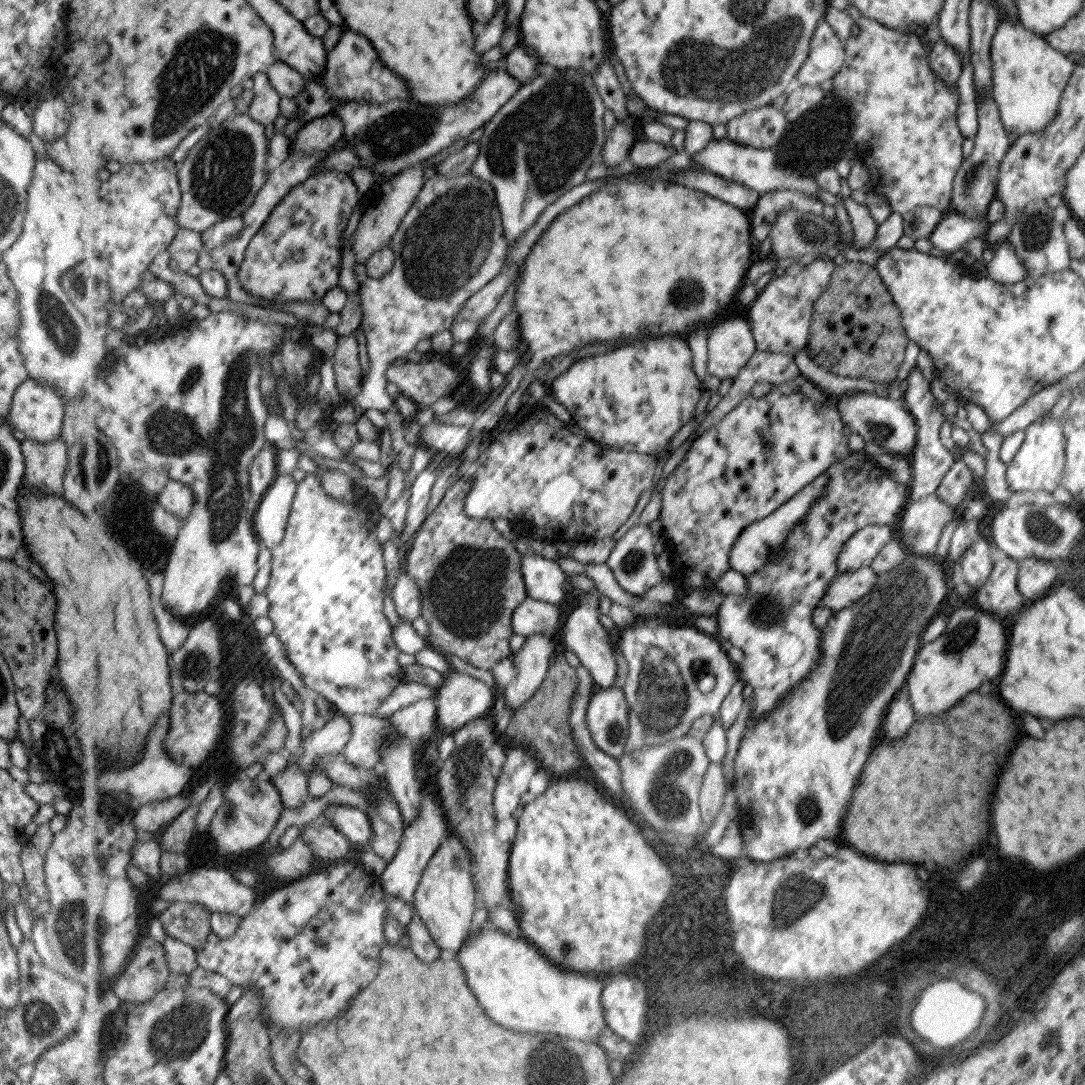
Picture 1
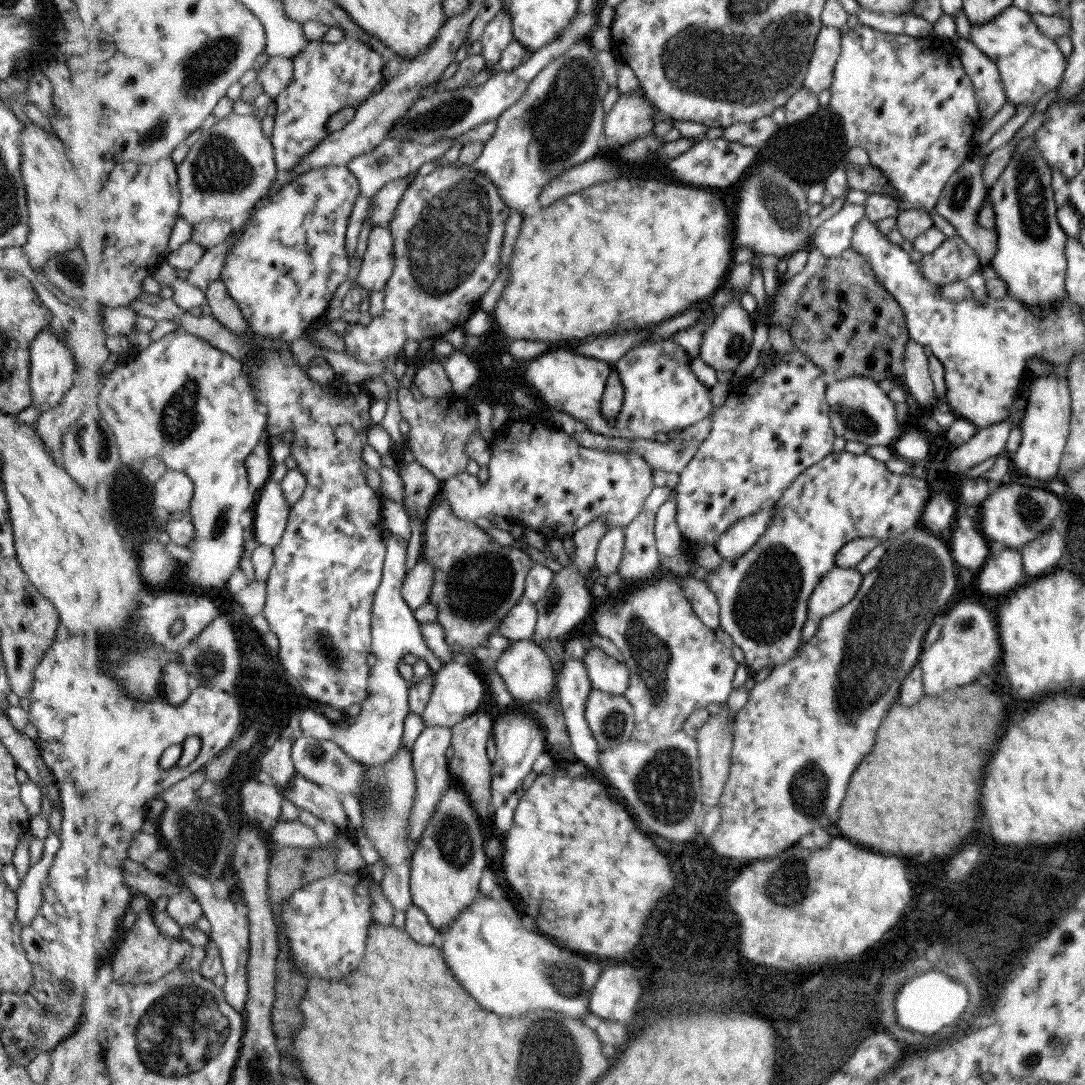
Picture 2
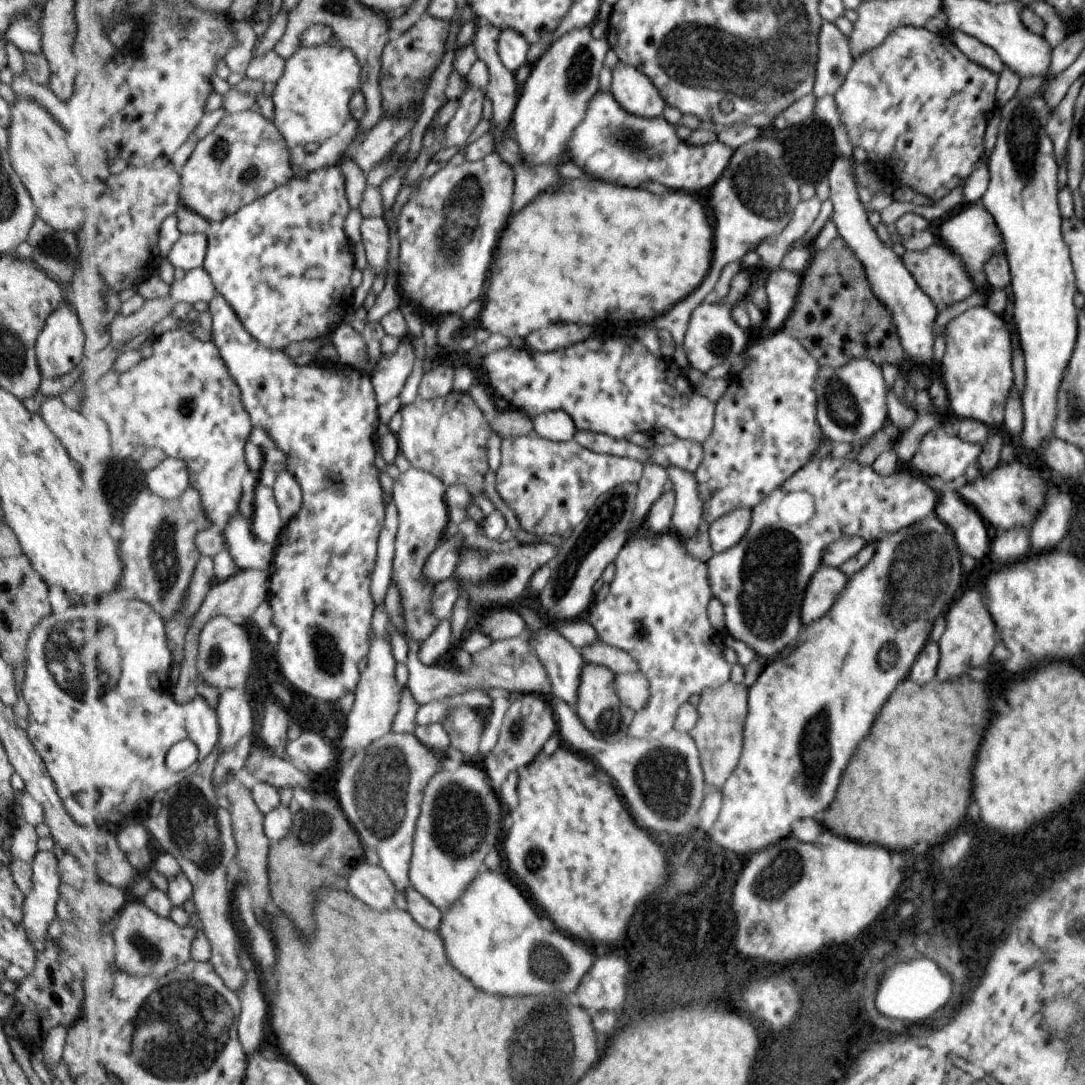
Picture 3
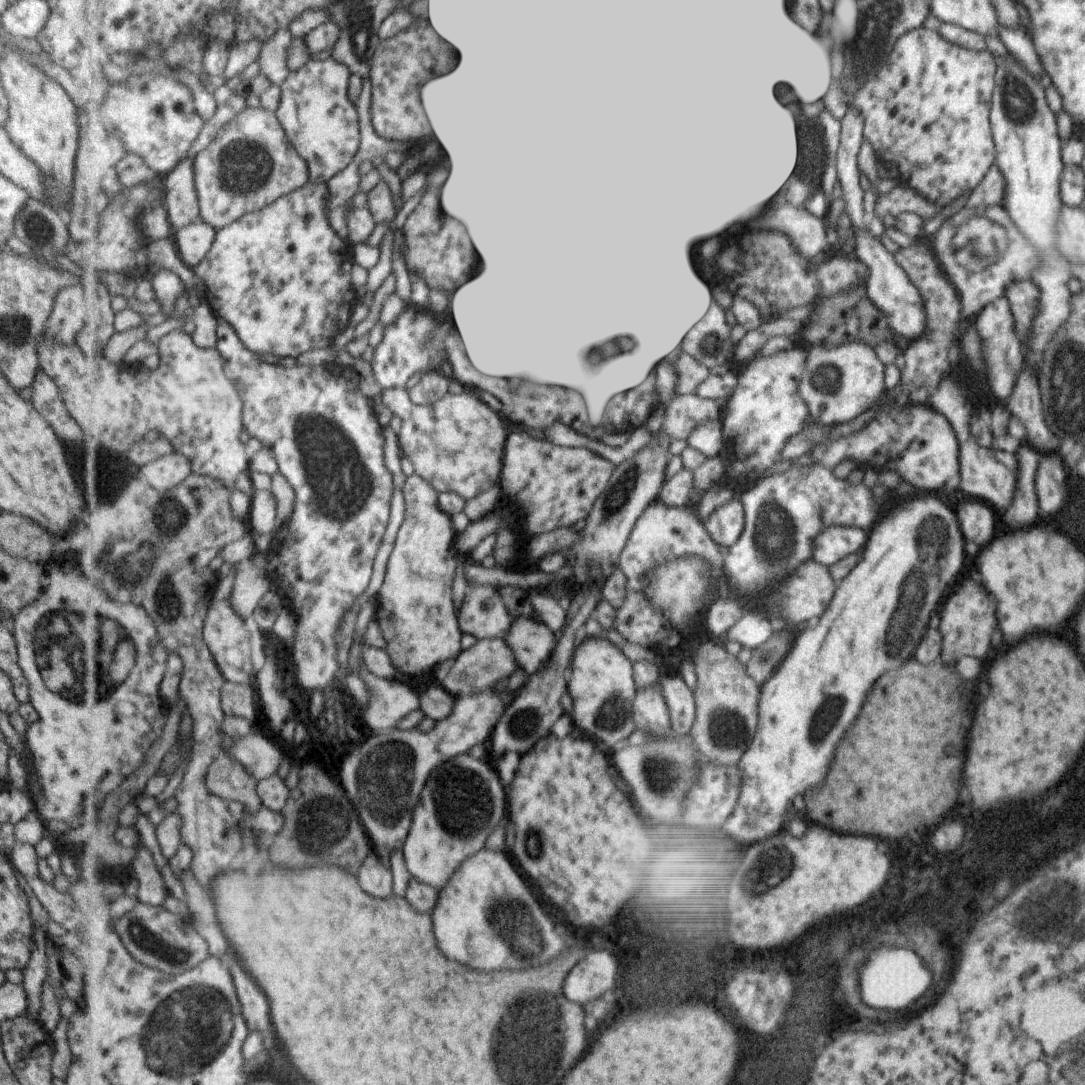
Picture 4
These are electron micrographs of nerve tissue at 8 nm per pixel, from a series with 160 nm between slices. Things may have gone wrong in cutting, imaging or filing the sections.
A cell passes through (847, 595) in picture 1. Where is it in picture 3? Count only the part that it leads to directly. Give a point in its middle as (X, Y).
(826, 582)

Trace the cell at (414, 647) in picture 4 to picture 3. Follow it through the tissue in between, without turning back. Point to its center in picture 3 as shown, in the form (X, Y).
(424, 521)

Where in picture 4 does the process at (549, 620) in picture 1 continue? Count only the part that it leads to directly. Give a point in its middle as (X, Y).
(483, 615)

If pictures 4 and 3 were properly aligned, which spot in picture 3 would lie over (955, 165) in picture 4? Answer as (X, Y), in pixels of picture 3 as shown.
(955, 165)

